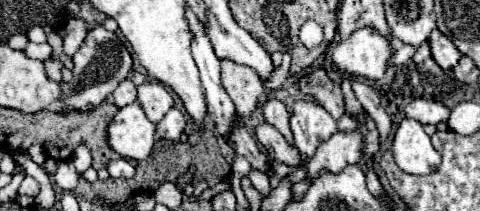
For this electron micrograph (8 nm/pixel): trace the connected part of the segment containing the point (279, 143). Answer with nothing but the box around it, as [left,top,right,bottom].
[256,123,300,165]

